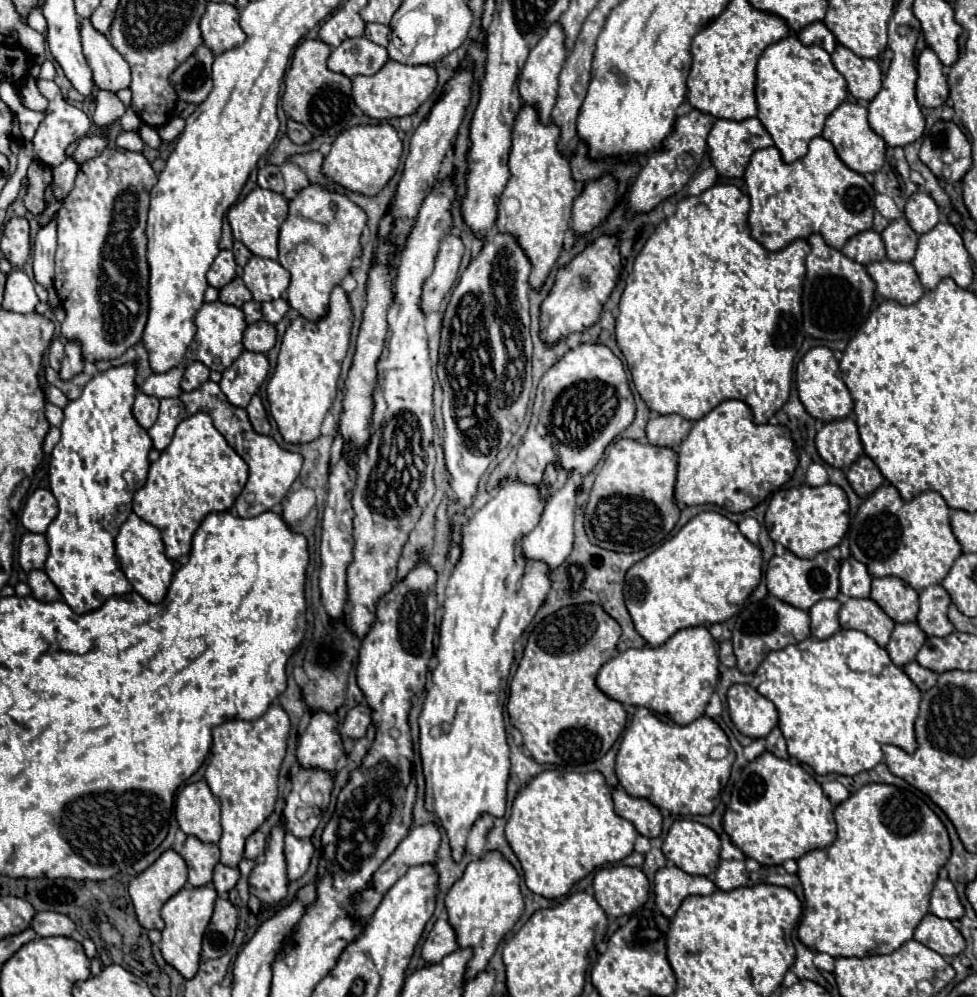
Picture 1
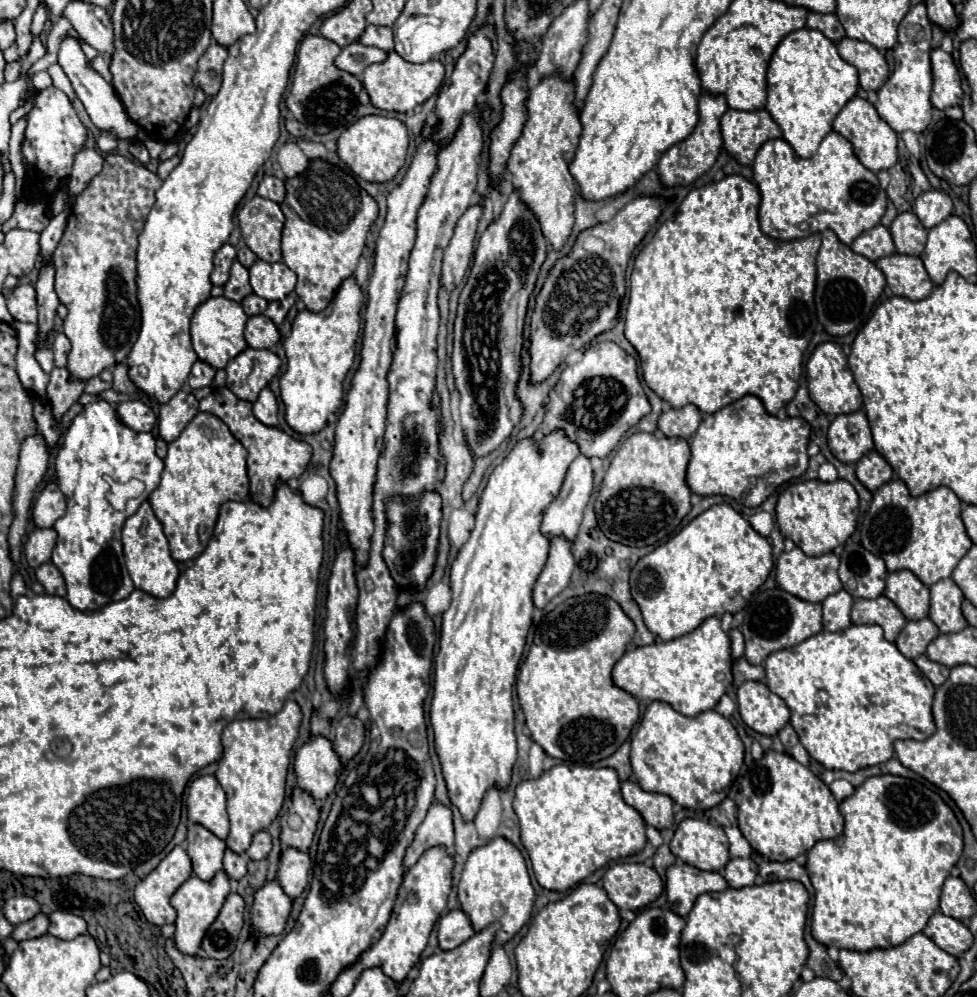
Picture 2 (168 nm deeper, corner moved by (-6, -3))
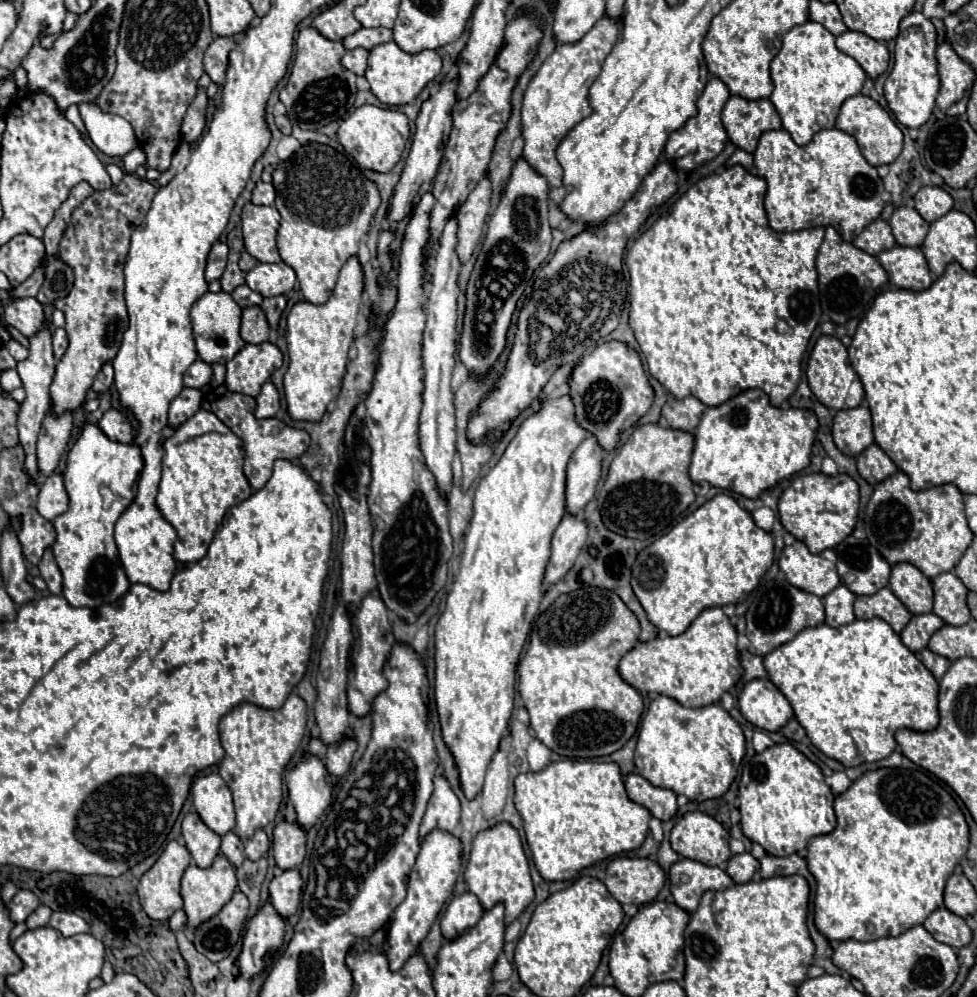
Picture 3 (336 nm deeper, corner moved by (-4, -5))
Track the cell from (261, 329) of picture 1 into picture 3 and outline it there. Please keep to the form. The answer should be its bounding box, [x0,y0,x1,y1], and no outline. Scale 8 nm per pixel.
[240,306,268,344]

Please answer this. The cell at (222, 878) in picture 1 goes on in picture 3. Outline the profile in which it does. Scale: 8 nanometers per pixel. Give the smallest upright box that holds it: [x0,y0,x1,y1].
[222,832,244,866]

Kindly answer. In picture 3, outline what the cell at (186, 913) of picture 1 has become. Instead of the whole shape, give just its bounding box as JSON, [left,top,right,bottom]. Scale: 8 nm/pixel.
[182,854,238,928]

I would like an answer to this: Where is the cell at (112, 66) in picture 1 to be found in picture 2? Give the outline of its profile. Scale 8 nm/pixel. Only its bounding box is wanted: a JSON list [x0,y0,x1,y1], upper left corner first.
[64,2,114,58]

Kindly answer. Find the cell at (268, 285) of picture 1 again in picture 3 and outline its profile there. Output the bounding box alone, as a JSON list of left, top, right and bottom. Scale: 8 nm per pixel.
[246,262,296,296]

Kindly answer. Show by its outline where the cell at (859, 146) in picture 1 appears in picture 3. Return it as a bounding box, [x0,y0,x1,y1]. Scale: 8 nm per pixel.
[836,94,904,166]

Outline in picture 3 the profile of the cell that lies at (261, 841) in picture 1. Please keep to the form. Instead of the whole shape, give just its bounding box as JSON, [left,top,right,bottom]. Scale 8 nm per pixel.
[244,830,270,860]

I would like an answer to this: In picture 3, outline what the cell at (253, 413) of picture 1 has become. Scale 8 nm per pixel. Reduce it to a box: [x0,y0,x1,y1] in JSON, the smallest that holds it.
[256,382,280,418]

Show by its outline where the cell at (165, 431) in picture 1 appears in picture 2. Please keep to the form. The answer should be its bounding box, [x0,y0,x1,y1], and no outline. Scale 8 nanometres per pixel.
[158,390,198,442]

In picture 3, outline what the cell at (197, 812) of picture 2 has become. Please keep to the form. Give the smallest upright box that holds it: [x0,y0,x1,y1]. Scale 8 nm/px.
[192,774,234,834]

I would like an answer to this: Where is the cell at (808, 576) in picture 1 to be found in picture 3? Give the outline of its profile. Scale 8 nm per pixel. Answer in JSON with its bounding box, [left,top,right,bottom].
[778,540,840,598]

